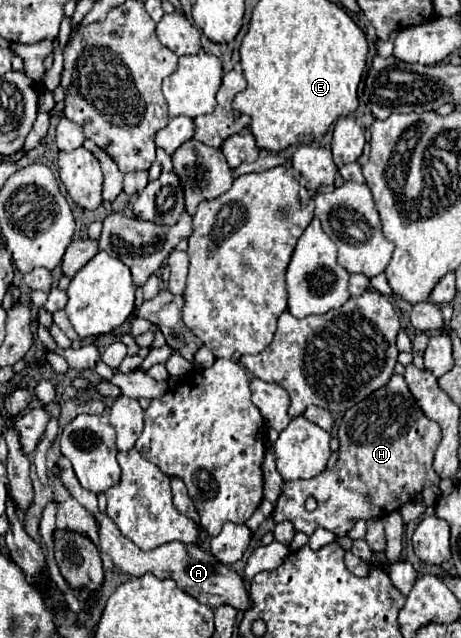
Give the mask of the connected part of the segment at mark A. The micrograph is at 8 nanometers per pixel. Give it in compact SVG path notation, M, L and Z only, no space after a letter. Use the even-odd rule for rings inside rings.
M72 467L62 469L60 479L62 479L64 487L70 491L70 495L72 495L90 515L94 515L94 519L98 521L100 551L108 553L108 555L112 557L114 565L116 565L120 571L124 571L124 573L128 573L128 575L132 575L132 577L142 577L144 573L150 571L150 573L152 573L154 577L158 577L158 579L174 579L176 585L178 585L182 591L186 591L188 595L192 595L194 599L198 599L200 603L204 603L204 605L208 605L208 607L212 607L212 609L216 609L216 607L220 607L220 605L224 605L224 603L228 603L228 605L232 605L232 607L236 607L236 609L240 609L240 611L244 611L244 607L248 607L248 591L246 591L246 587L244 587L242 577L240 577L236 571L232 571L230 567L218 563L204 547L200 547L200 545L184 545L184 543L180 543L180 541L172 541L172 543L164 543L164 545L160 545L160 547L156 547L156 549L144 551L144 549L140 549L138 545L134 545L128 537L124 537L124 535L120 533L120 529L114 525L114 521L112 521L106 513L100 513L100 511L98 511L96 493L86 491L86 489L80 487L80 483L78 483L78 479L76 479Z

